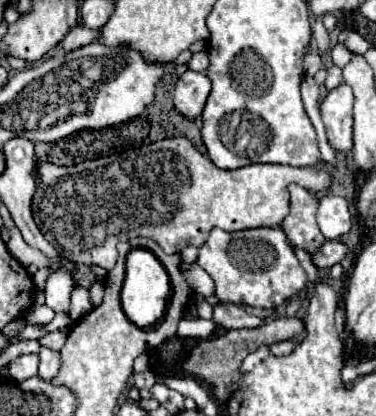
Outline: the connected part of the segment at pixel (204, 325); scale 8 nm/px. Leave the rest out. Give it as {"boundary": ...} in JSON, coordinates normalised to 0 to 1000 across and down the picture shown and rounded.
{"boundary":[[[489,762],[479,772],[479,786],[473,786],[473,810],[553,815],[574,791],[580,791],[580,781],[569,776],[569,767],[532,767],[532,762],[521,762],[511,772],[511,767]]]}

